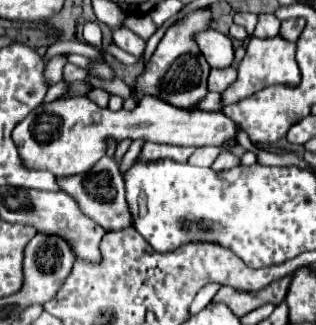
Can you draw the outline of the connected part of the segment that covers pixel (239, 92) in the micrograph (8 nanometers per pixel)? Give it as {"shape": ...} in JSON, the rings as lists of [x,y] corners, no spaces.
{"shape":[[[252,37],[250,45],[246,49],[246,57],[238,65],[238,79],[232,83],[224,93],[224,105],[238,103],[240,99],[248,99],[248,95],[254,95],[256,91],[262,91],[264,87],[284,83],[290,87],[296,87],[300,83],[300,69],[296,63],[296,45],[290,41],[284,41],[282,37],[272,37],[272,39],[258,39]]]}

